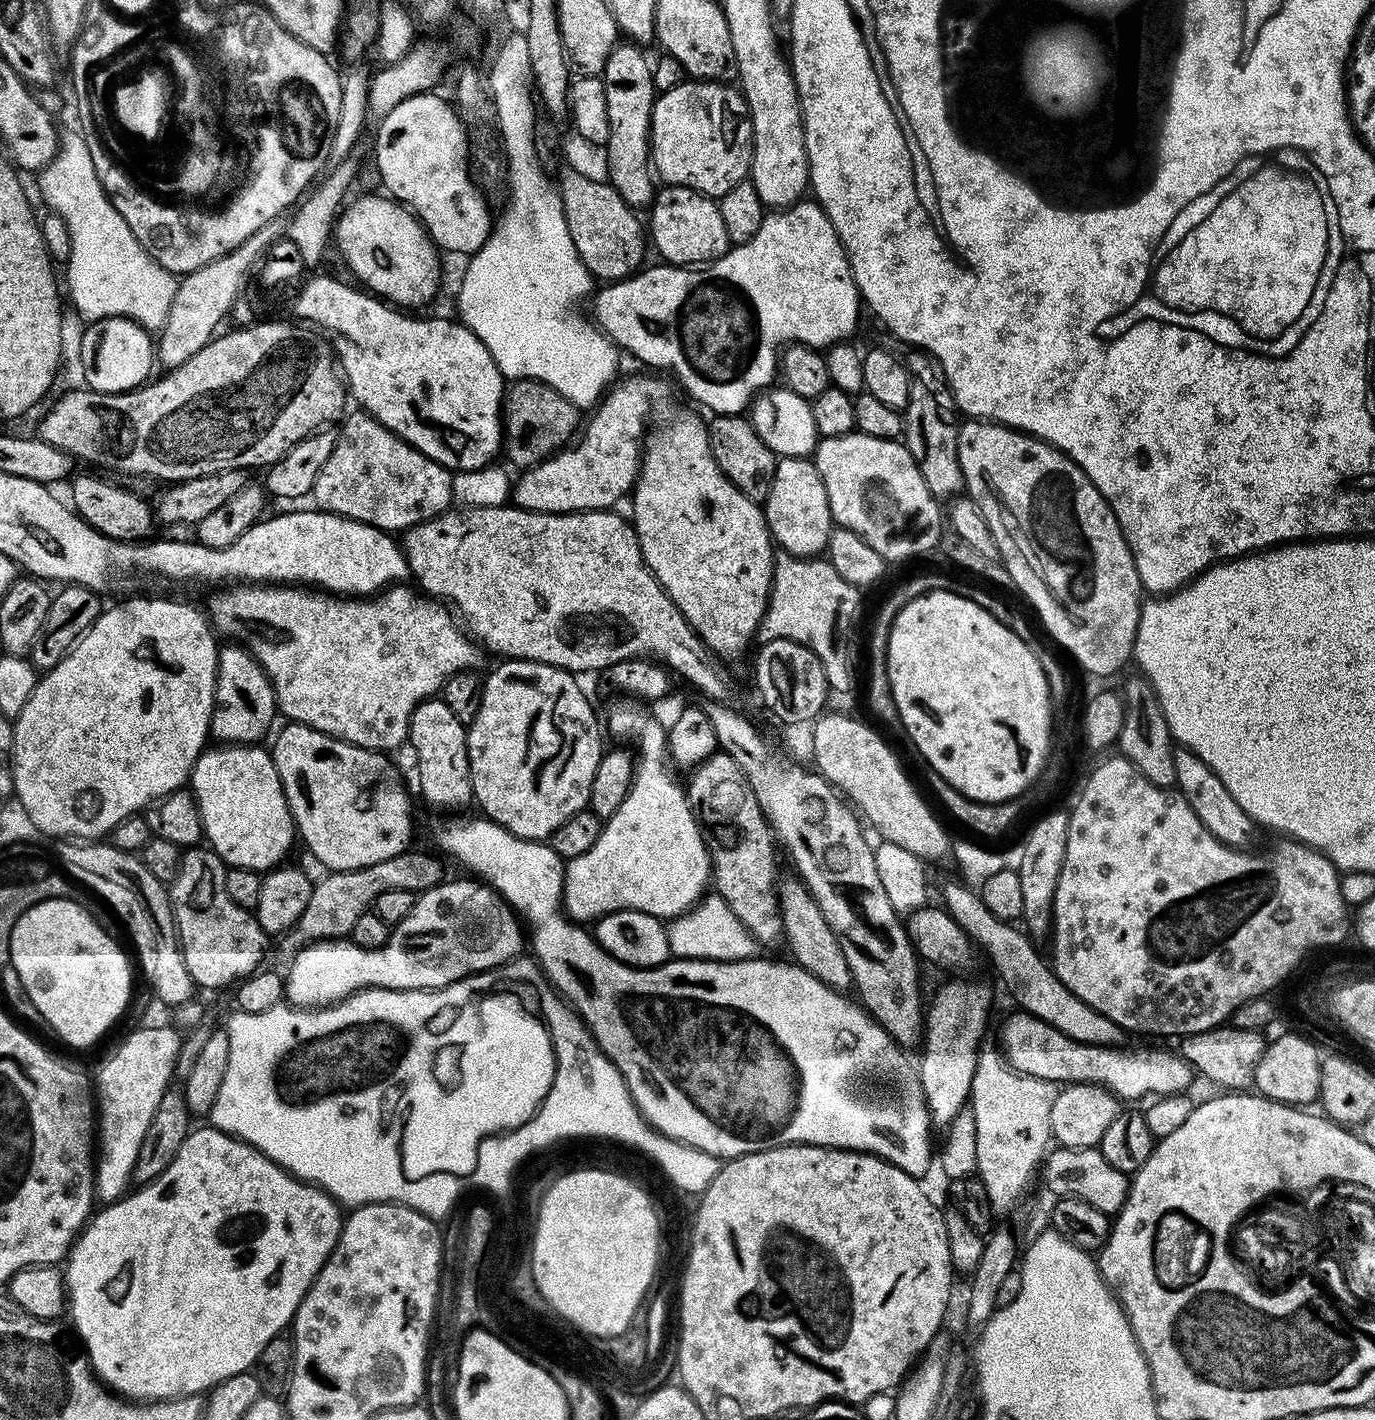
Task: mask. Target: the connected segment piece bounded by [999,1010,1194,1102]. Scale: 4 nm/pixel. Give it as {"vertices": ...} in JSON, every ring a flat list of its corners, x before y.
{"vertices":[[1016,1010,1001,1026,1000,1044,1004,1059,1015,1072,1043,1080,1055,1080,1060,1086,1102,1084,1124,1102,1140,1100,1147,1092,1152,1092,1153,1097,1175,1096,1183,1093,1194,1079,1191,1066,1175,1051,1159,1052,1156,1048,1140,1048,1137,1052,1127,1052,1124,1046,1103,1048,1097,1044,1083,1044,1071,1040,1054,1026,1023,1010]]}

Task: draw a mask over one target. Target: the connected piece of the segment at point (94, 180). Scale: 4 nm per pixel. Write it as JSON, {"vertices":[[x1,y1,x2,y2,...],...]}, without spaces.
{"vertices":[[79,131,64,132,60,138,60,146,56,149,56,157,45,168,40,169,38,173,40,179,40,196,48,203,47,207,53,212,57,212,66,222,66,226,70,230,70,242,72,243,72,253,66,262,68,268,68,288,66,284,66,296,72,299,72,304,76,307,78,315,84,319,84,322,108,319,111,316,124,316,127,319,136,320,137,323,147,330,160,330,167,322,167,314,170,310,171,300,174,298,177,288,177,277,171,272,167,272,163,266,151,254,146,251,138,242,138,238,134,238,134,234,130,230,130,226,126,226,126,222,122,218,122,214,118,214,118,210,114,210,114,206,110,206,110,202,106,198,106,194,102,190,102,182,98,182,98,174,94,170,94,162,90,158,90,149,87,148,84,137]]}

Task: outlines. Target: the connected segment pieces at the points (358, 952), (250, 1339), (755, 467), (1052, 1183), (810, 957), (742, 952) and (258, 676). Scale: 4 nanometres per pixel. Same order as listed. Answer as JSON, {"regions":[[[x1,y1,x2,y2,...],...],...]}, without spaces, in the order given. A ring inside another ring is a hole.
{"regions":[[[448,878,443,883,434,885,432,889,426,889,419,893,414,902,414,906,410,910,410,914,406,914,406,918,402,918,402,922,398,922,388,933,388,940,380,948,363,948,352,943,351,939,322,939,316,943,311,943,305,948,301,948,296,955,291,957,288,972,286,971,286,979,284,981,284,994,287,1003,297,1008,329,1008,331,1004,336,1004,340,1000,345,1000,348,996,352,996,356,992,363,992,366,988,385,988,386,990,398,990,399,992,419,992,421,990,431,990,433,988,445,988,459,980,465,980,468,976,474,976,477,972,490,972,494,968,500,967,501,964,507,964,509,960,515,960,521,955,520,952,526,948,526,932,522,927,522,921,509,904,493,888,489,888,487,884,476,878,467,878,468,880,453,880]],[[211,1126,198,1128,189,1131,186,1142,182,1142,182,1150,174,1154,174,1162,166,1166,157,1180,137,1187,137,1192,129,1191,123,1198,109,1203,91,1217,84,1231,77,1236,62,1268,66,1312,69,1317,72,1315,72,1324,84,1343,82,1348,92,1371,111,1391,136,1402,175,1400,178,1396,204,1394,226,1378,249,1371,259,1361,267,1343,291,1325,302,1298,316,1281,326,1258,330,1258,344,1229,345,1213,331,1194,307,1180,299,1180,273,1162,265,1152,260,1152,236,1136]],[[716,414,711,419,707,421,708,441,722,474,726,474,733,486,746,494,746,498,750,498,755,504,763,505,776,477,776,453,770,450,770,446,766,446,766,442,762,442,762,438,758,438,758,430,754,430,747,415]],[[1053,1147,1042,1161,1044,1184,1053,1192,1053,1197,1073,1196,1082,1202,1090,1202,1096,1210,1102,1210,1110,1218,1124,1208,1128,1197,1130,1183,1129,1173,1114,1170,1106,1158,1102,1158,1099,1147,1095,1148,1062,1148]],[[789,874,778,884,780,897,780,917,784,927,783,941,788,942,792,951,791,959,806,969,814,978,818,978,826,986,836,991,847,993,852,988,850,965,846,963,846,954,842,954,840,939,830,930,830,922,822,918,822,910,818,910,818,902,810,894,810,890,800,881,799,876]],[[708,894,696,907,675,917,667,925,668,941,672,956,690,960,750,960,758,945,755,937,748,933,746,926,738,920,738,914,726,906,719,894],[712,895,712,896,711,896]],[[236,642,225,645,225,648,223,645,219,649,216,662,216,693,210,736,213,741,227,742,232,746,252,746,263,741,260,739,268,731,273,731,272,719,278,716,276,695,267,674,247,648]]]}

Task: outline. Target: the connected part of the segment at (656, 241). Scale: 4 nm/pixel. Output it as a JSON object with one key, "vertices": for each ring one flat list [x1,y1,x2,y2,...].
{"vertices":[[670,184,661,187,653,196,650,205,652,212,652,228,650,224,650,244,656,247,656,252,665,264,677,266,703,266,720,256,727,254,730,241,726,234,726,222,722,222,722,210,719,203,711,196,703,196,698,190]]}

